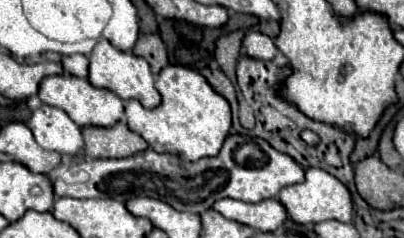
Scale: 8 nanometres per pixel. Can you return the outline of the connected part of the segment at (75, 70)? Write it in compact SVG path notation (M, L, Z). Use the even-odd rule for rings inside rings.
M71 54L71 56L63 56L63 68L65 72L79 76L79 78L87 78L87 70L89 70L89 58L83 54Z

